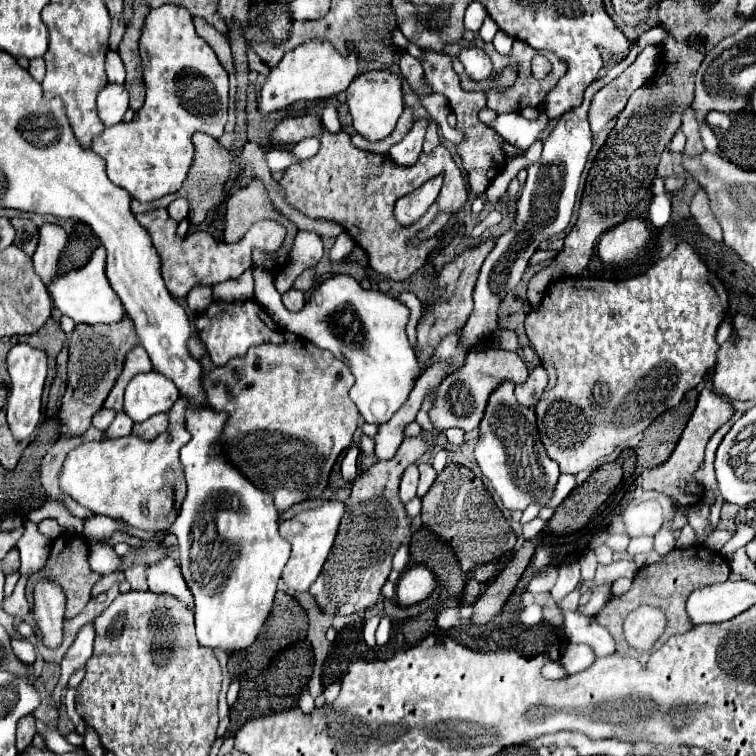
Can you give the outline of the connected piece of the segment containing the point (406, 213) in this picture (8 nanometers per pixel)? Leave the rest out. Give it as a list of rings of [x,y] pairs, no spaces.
[[[432,178],[426,184],[422,184],[418,190],[414,190],[412,194],[402,196],[396,202],[396,218],[398,218],[398,222],[400,224],[410,224],[410,222],[418,220],[428,210],[428,206],[436,200],[438,190],[440,190],[440,180]]]

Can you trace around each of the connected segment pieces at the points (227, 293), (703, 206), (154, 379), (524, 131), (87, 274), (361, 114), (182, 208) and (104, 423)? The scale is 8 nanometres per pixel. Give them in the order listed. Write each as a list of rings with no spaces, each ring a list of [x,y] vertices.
[[[248,270],[238,280],[228,280],[214,286],[214,300],[228,300],[228,302],[248,300],[252,298],[252,292],[254,292],[254,278],[252,270]]]
[[[700,190],[700,192],[694,196],[694,200],[692,200],[692,204],[690,204],[690,212],[692,212],[694,222],[698,224],[698,228],[700,228],[706,236],[710,236],[710,238],[716,240],[716,242],[722,242],[722,228],[720,228],[720,224],[716,222],[714,214],[712,214],[712,210],[710,210],[710,200],[708,200],[708,192],[706,192],[706,190]]]
[[[150,370],[130,380],[124,394],[124,412],[134,420],[142,422],[154,414],[168,412],[170,406],[180,398],[176,384],[164,374]]]
[[[510,112],[510,114],[498,114],[498,116],[492,120],[490,128],[492,128],[496,134],[504,136],[506,142],[510,142],[510,144],[514,144],[514,146],[526,150],[526,148],[530,148],[532,142],[536,142],[536,138],[538,138],[550,124],[552,124],[552,120],[546,116],[546,112],[542,112],[542,116],[540,116],[538,120],[534,120],[534,122],[522,118],[522,116],[516,114],[516,112]]]
[[[100,246],[94,252],[94,256],[90,258],[90,262],[84,268],[56,276],[54,282],[50,284],[48,292],[52,294],[56,308],[62,314],[72,318],[76,325],[112,324],[112,322],[120,322],[126,316],[126,310],[124,310],[120,298],[116,296],[116,292],[112,290],[108,278],[106,278],[106,248],[104,246]]]
[[[388,70],[364,72],[356,80],[352,80],[352,84],[348,86],[346,104],[350,108],[354,130],[362,138],[366,138],[370,142],[378,142],[394,130],[394,126],[402,114],[404,96],[402,96],[402,88],[400,88],[400,78]]]
[[[176,198],[166,210],[168,210],[168,214],[170,214],[172,220],[182,222],[182,220],[188,218],[188,200],[184,200],[184,198]]]
[[[102,408],[102,410],[92,418],[92,426],[104,432],[104,430],[110,426],[110,422],[114,420],[114,416],[116,416],[114,410],[106,410],[106,408]]]

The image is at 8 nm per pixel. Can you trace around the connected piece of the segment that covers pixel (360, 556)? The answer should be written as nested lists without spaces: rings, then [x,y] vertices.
[[[424,434],[404,438],[392,460],[372,464],[354,480],[352,492],[344,502],[346,516],[340,522],[330,556],[318,580],[308,590],[316,600],[320,612],[346,616],[376,606],[380,590],[392,572],[392,556],[400,548],[404,536],[410,532],[410,518],[398,496],[400,476],[426,452],[426,448],[428,444],[424,440]]]

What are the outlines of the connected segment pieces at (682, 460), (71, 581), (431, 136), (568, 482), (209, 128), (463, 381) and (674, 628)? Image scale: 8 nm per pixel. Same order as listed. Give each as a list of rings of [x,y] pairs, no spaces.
[[[704,388],[700,392],[698,398],[698,406],[674,450],[674,454],[666,460],[666,464],[658,466],[658,468],[650,468],[650,470],[642,470],[642,488],[644,490],[656,490],[666,494],[676,506],[694,506],[702,500],[704,496],[704,486],[696,482],[694,472],[702,466],[704,462],[704,448],[708,444],[708,440],[714,436],[716,430],[720,430],[724,424],[728,424],[734,416],[734,406],[722,398],[720,394],[716,394],[714,390]]]
[[[62,534],[52,544],[56,582],[66,592],[66,616],[74,618],[90,600],[92,586],[102,578],[88,566],[88,544],[76,534]]]
[[[430,122],[424,144],[426,144],[426,152],[432,152],[436,146],[440,146],[440,144],[442,144],[442,136],[438,134],[438,126],[436,126],[436,122]]]
[[[562,474],[560,480],[558,480],[558,490],[554,492],[554,500],[552,500],[550,506],[556,508],[572,492],[574,486],[576,486],[576,476],[574,474]]]
[[[174,4],[154,8],[148,14],[140,38],[140,52],[144,64],[146,102],[132,122],[120,122],[98,134],[92,142],[92,150],[106,162],[108,178],[116,186],[124,188],[140,202],[152,202],[176,192],[182,186],[194,154],[190,144],[190,136],[194,132],[206,132],[216,140],[224,134],[224,124],[228,118],[228,74],[214,56],[214,50],[194,32],[192,16],[186,12],[186,8]]]
[[[484,344],[476,346],[474,350],[470,350],[466,364],[454,376],[448,376],[446,380],[440,382],[438,404],[434,404],[434,422],[442,430],[446,428],[462,428],[464,432],[476,430],[484,416],[490,394],[504,382],[524,384],[526,378],[528,378],[528,368],[516,352],[494,350]]]
[[[690,546],[690,548],[684,548],[684,550],[672,550],[660,564],[652,564],[652,566],[644,566],[636,578],[634,578],[634,584],[632,588],[622,594],[622,596],[612,596],[606,606],[596,614],[596,622],[602,624],[616,640],[616,652],[622,654],[622,656],[636,656],[640,658],[640,654],[628,646],[626,638],[624,638],[624,632],[622,632],[622,622],[624,618],[638,606],[642,604],[650,604],[650,606],[658,606],[662,610],[668,612],[668,628],[666,632],[662,634],[662,638],[658,640],[656,646],[664,644],[670,634],[684,634],[688,632],[694,624],[692,620],[688,618],[686,614],[686,600],[688,596],[702,588],[702,586],[710,586],[710,584],[718,584],[718,582],[726,582],[730,578],[730,564],[724,556],[718,556],[716,552],[708,550],[706,546]]]

